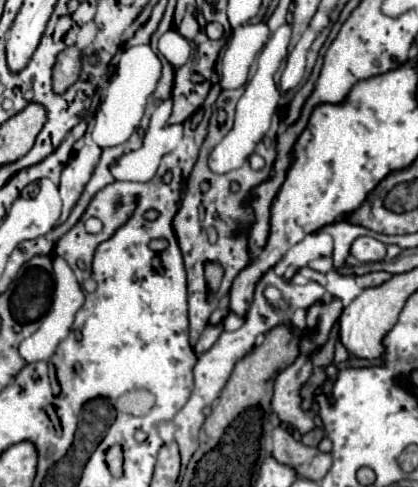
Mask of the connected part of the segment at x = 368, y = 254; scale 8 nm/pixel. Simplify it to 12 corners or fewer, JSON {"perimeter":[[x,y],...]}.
{"perimeter":[[361,236],[351,246],[359,262],[385,260],[385,244]]}

